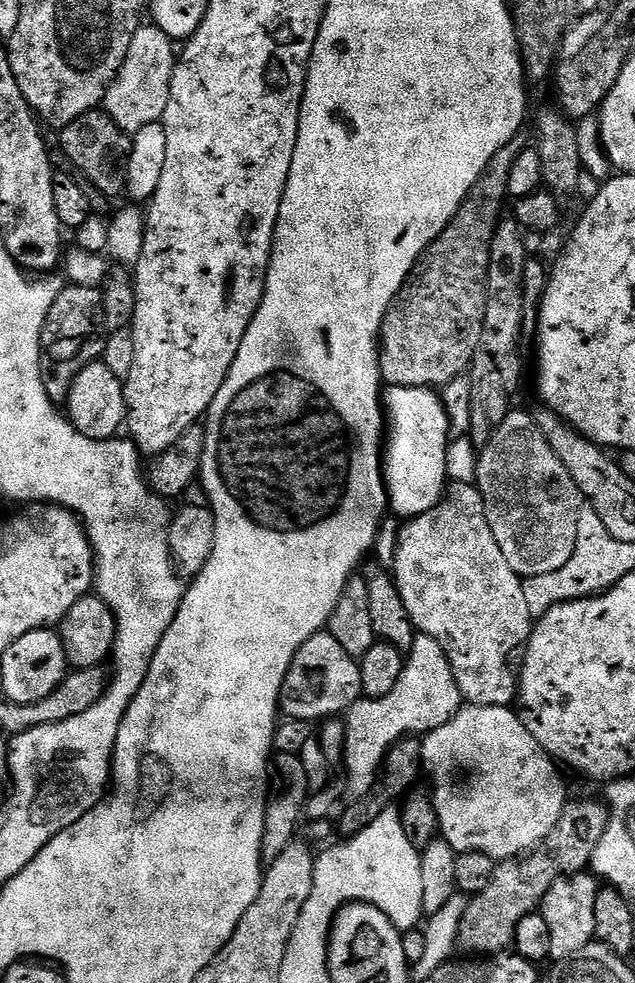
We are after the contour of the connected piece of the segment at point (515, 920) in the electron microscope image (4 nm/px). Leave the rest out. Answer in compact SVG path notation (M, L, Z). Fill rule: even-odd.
M576 800L565 803L558 824L539 848L523 859L502 860L495 865L493 877L481 893L468 901L456 943L476 958L504 954L513 947L515 931L522 918L535 913L543 904L546 894L565 876L585 871L592 863L592 855L602 842L608 825L608 809L596 800Z

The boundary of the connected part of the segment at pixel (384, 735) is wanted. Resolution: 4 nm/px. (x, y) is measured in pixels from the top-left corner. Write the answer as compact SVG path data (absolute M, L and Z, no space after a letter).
M413 635L412 649L407 649L402 678L386 698L369 700L361 698L348 709L346 719L343 721L345 728L345 744L343 749L342 767L344 766L344 784L342 783L342 796L345 801L351 802L362 798L374 786L376 777L384 767L384 759L388 751L400 740L419 737L438 730L438 726L446 726L450 718L462 707L462 697L458 690L458 682L454 678L454 670L446 658L446 650L432 636Z

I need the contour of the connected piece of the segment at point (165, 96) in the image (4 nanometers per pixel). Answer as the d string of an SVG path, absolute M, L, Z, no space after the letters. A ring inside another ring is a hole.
M145 23L130 38L130 50L126 50L126 62L104 95L103 111L118 127L129 134L152 128L163 121L166 102L170 102L170 78L174 78L174 66L178 59L174 42L155 24Z

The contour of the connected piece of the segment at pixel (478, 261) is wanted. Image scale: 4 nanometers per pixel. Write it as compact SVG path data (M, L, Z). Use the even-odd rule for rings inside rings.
M521 134L506 142L494 158L482 170L480 181L472 187L468 197L462 202L454 218L442 230L439 238L430 245L417 260L408 281L400 293L392 300L388 313L380 327L378 351L380 354L380 378L388 386L414 386L443 390L448 383L469 371L475 350L482 333L483 318L486 315L487 270L490 267L490 246L494 239L496 227L505 215L504 200L509 199L508 183L510 166L514 158L529 147L527 135Z

